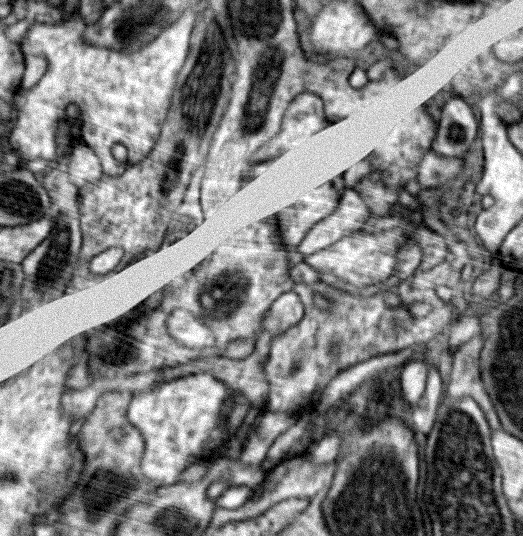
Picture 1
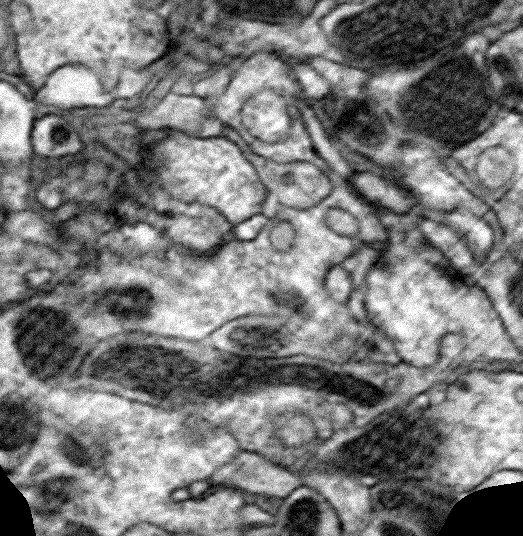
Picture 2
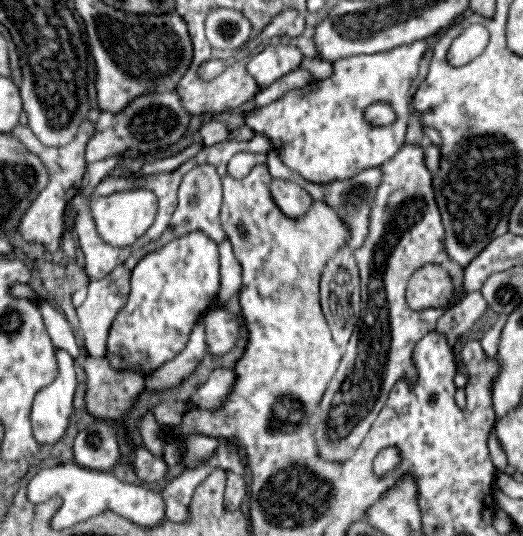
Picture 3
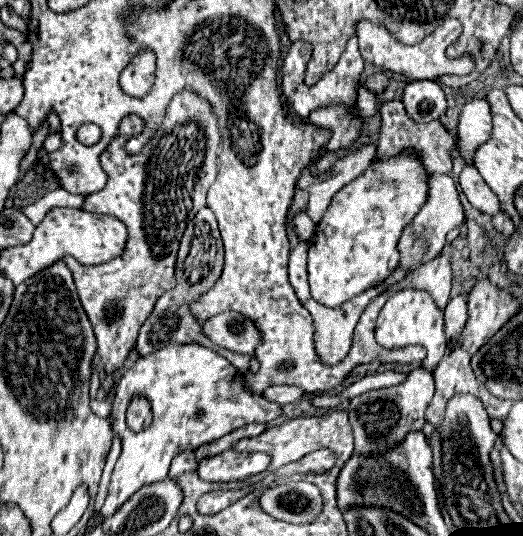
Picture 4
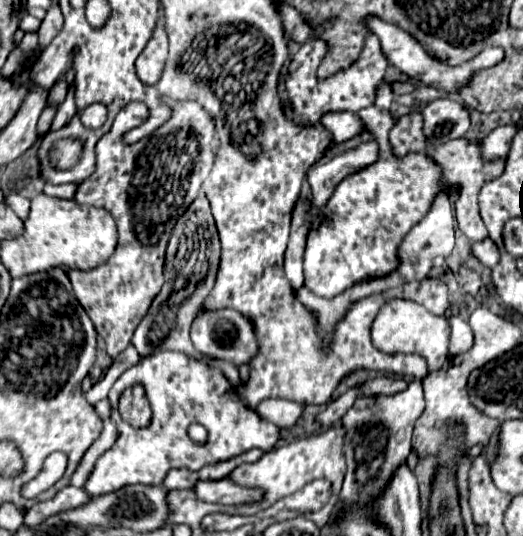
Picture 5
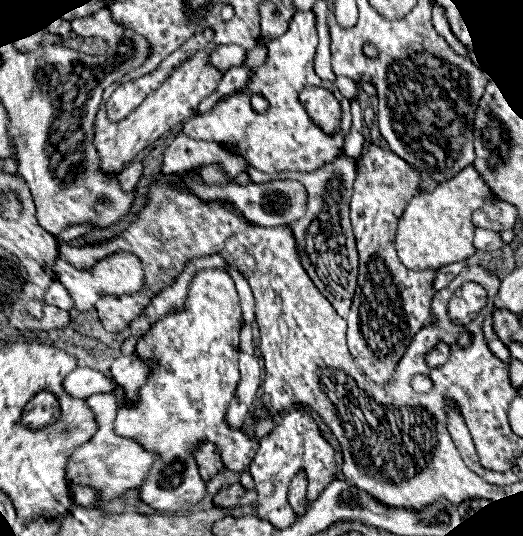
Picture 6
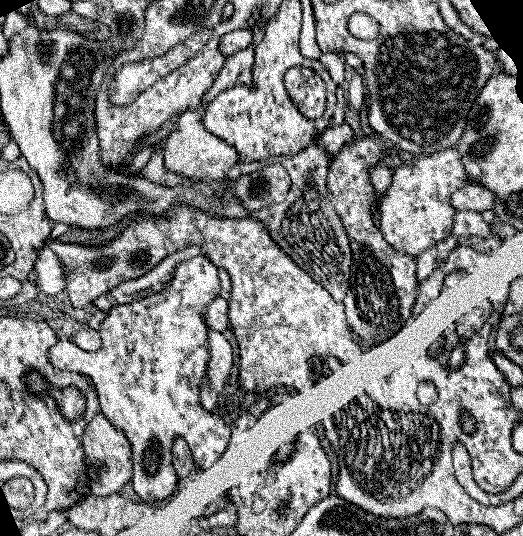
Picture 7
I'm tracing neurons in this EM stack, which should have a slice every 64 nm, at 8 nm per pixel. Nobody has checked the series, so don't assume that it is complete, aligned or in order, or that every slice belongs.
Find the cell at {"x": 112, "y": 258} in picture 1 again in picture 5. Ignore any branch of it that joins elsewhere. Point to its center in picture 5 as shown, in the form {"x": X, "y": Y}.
{"x": 34, "y": 359}

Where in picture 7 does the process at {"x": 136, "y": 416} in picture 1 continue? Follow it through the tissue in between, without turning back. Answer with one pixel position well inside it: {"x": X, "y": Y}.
{"x": 266, "y": 121}

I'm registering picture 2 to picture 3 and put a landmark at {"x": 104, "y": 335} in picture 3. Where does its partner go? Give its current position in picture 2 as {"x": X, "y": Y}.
{"x": 158, "y": 123}

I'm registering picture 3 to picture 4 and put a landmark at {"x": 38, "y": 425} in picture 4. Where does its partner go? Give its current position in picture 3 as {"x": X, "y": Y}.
{"x": 498, "y": 121}

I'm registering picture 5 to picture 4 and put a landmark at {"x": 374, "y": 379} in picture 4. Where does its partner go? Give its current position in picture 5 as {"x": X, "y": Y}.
{"x": 367, "y": 389}

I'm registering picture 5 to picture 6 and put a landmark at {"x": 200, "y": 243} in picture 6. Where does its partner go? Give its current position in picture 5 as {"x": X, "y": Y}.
{"x": 314, "y": 315}

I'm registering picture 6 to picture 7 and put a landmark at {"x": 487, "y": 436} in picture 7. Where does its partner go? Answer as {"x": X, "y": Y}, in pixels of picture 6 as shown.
{"x": 487, "y": 420}

